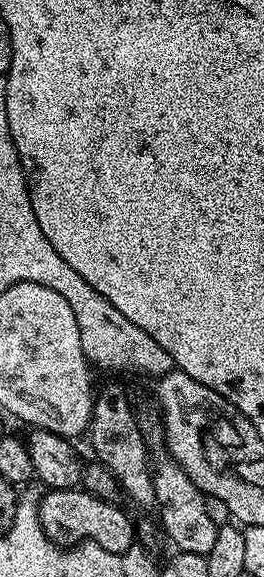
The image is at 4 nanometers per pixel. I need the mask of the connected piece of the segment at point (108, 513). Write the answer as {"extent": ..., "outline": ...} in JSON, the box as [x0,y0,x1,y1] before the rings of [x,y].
{"extent":[37,487,135,554],"outline":[[[78,487],[76,489],[50,489],[44,494],[45,498],[40,498],[37,510],[39,511],[39,523],[48,537],[56,545],[62,547],[72,547],[83,541],[93,541],[99,547],[115,554],[126,553],[135,544],[135,521],[124,513],[121,505],[112,505],[103,499],[95,499],[95,495],[85,492]]]}

